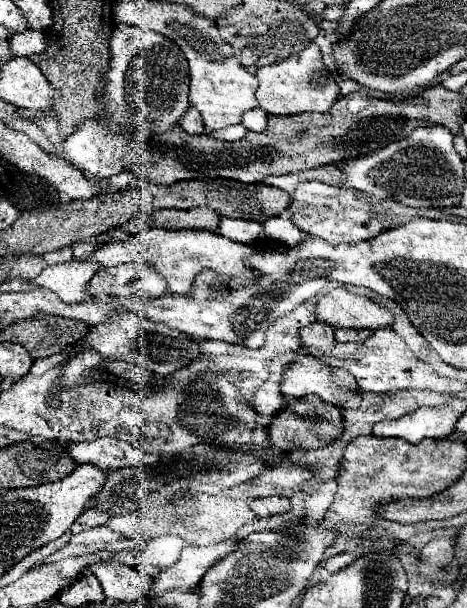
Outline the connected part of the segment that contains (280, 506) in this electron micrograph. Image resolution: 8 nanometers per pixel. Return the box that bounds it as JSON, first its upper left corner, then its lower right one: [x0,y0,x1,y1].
[249,496,291,516]

